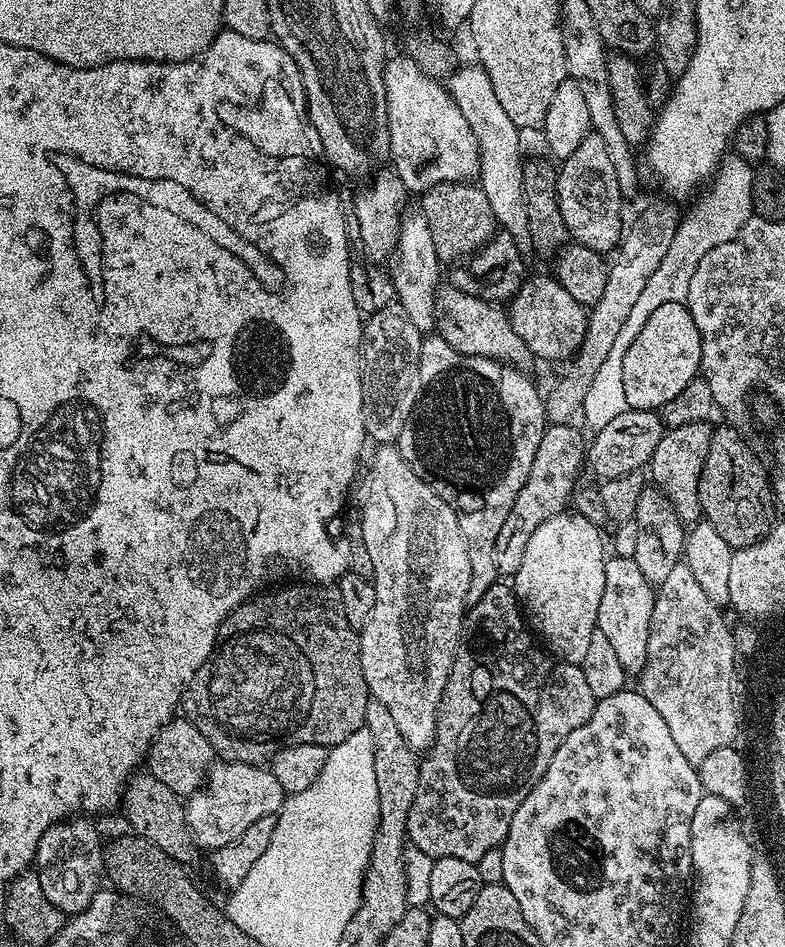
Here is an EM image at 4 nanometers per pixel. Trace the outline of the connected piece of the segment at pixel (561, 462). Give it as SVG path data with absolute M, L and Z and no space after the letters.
M549 423L542 434L542 442L538 442L538 454L534 454L534 466L530 466L530 478L526 478L526 486L518 490L518 498L514 498L514 510L502 522L502 531L498 533L496 543L496 571L501 577L515 577L518 566L522 566L522 554L526 554L526 545L530 543L530 534L542 526L550 518L569 507L573 491L578 483L576 475L586 460L586 436L571 423Z

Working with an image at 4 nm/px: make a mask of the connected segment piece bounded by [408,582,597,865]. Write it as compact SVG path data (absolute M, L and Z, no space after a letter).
M503 583L492 584L490 590L486 590L486 594L482 594L482 598L478 598L478 602L467 609L464 625L460 631L460 641L456 647L456 657L452 663L452 673L442 694L442 702L436 719L436 733L431 746L423 753L420 761L418 790L408 815L408 840L411 847L422 850L422 854L432 857L433 860L462 858L462 862L476 865L482 858L482 854L486 854L486 850L501 847L510 830L510 822L514 822L514 814L518 814L518 806L522 806L526 794L530 794L530 790L540 781L542 774L546 774L546 766L550 766L550 758L558 754L558 746L562 746L562 742L566 742L566 738L570 738L570 734L574 734L574 730L578 730L578 726L582 726L582 722L590 718L597 702L596 696L590 694L586 674L582 674L580 665L567 664L565 660L549 654L537 643L526 623L525 613L521 609L520 601L516 599L515 591L509 585L507 588Z

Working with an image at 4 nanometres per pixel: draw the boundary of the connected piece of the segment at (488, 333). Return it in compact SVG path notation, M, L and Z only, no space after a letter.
M444 286L436 294L436 327L435 331L458 354L481 356L498 360L502 364L524 366L530 360L526 342L514 334L514 326L510 326L508 315L503 307L491 300L474 298L470 294L462 294L462 290Z

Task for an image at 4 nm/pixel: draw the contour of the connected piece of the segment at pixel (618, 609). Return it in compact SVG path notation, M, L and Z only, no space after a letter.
M612 554L604 561L605 585L602 586L602 602L598 605L597 629L606 634L610 647L622 662L622 670L629 677L639 677L646 666L646 642L650 642L650 618L654 614L656 593L646 580L638 563L630 557Z

